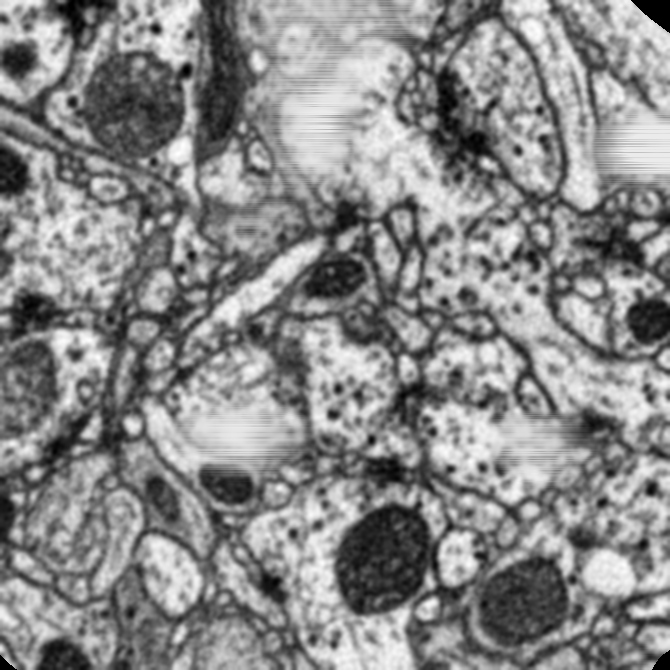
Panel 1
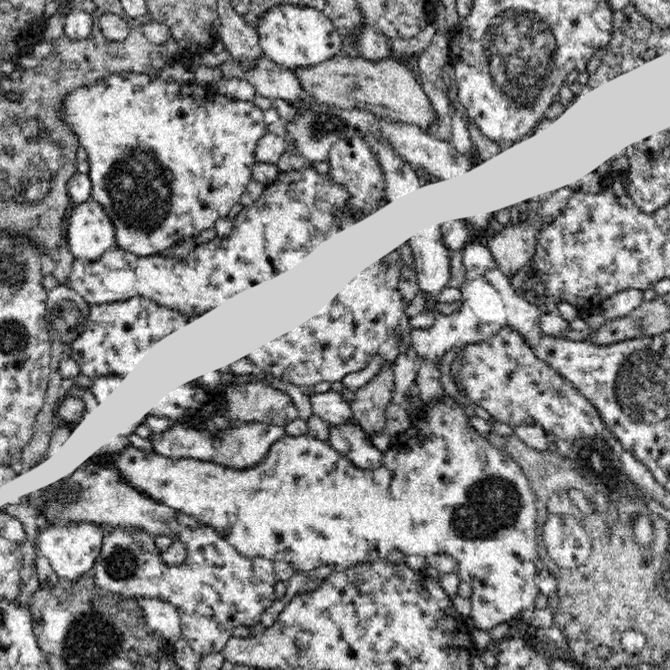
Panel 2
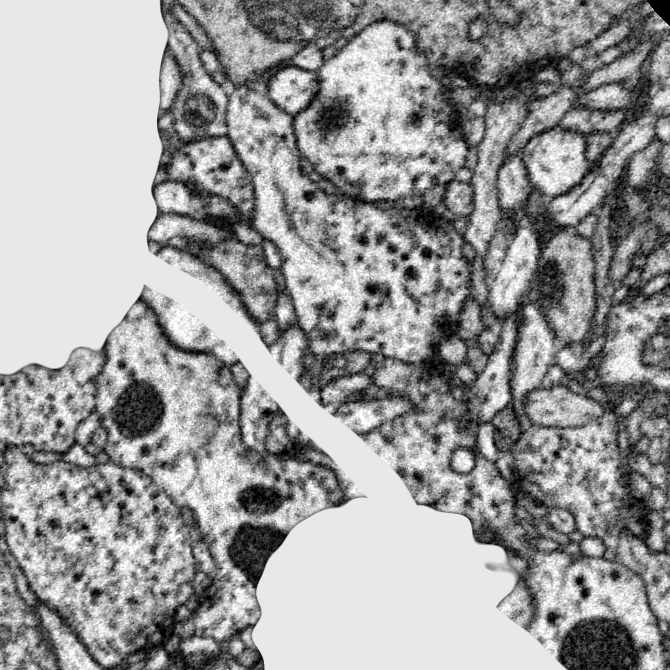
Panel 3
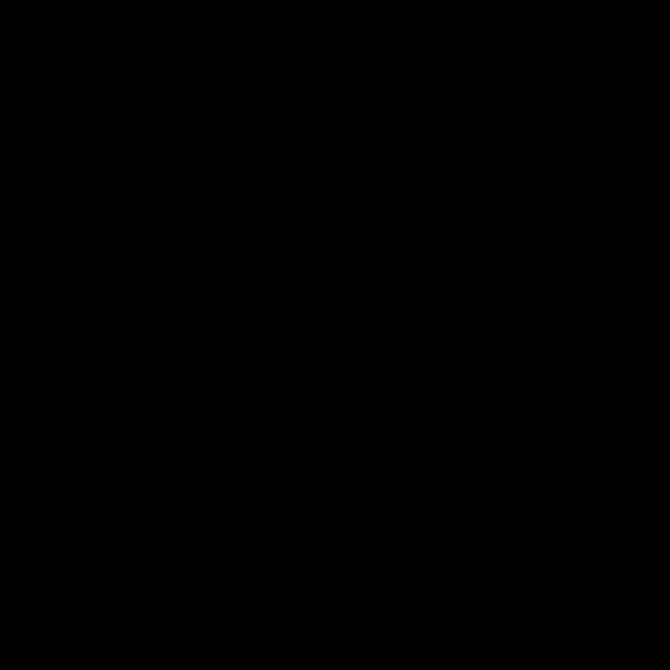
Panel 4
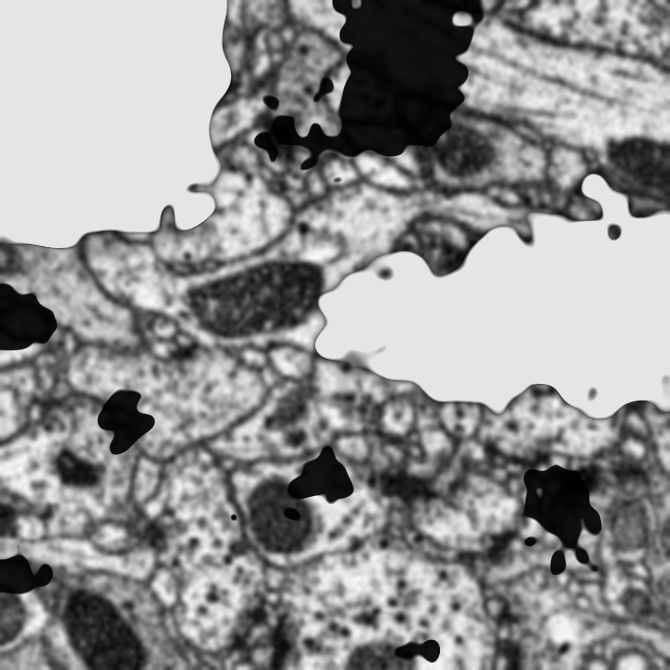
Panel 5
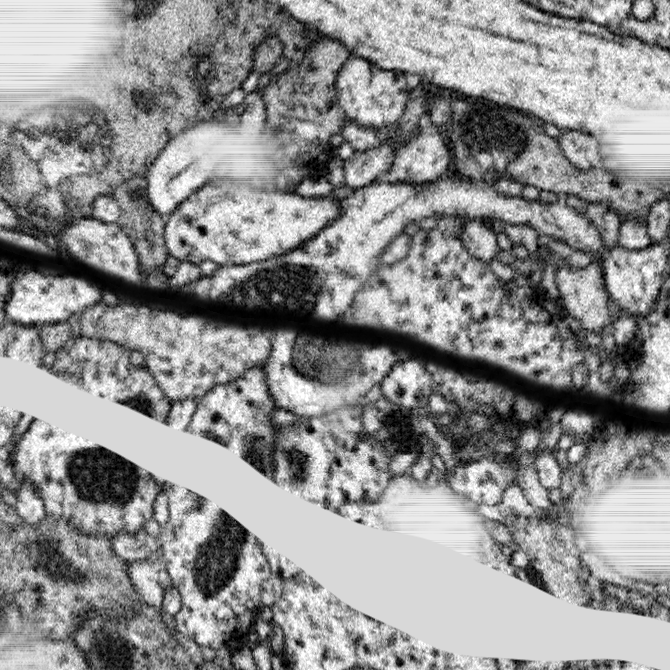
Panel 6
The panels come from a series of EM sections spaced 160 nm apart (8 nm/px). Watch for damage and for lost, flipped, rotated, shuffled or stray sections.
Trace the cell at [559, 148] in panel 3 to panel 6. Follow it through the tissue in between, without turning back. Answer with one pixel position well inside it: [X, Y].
[377, 99]

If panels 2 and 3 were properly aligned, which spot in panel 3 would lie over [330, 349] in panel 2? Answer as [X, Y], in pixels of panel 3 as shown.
[338, 312]

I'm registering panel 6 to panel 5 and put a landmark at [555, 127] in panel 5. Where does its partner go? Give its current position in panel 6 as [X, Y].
[561, 113]

